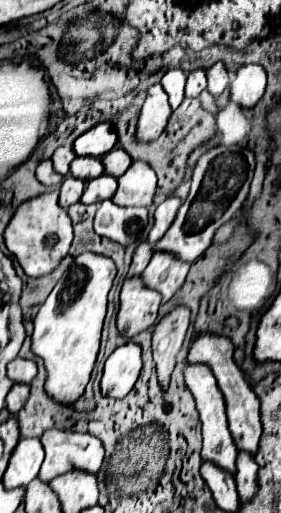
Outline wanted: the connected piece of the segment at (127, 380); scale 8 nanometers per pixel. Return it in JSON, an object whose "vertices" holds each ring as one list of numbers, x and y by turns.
{"vertices":[[124,344,116,348,106,360,102,374,102,394,108,398,124,398,136,384,138,374,142,370,142,356,138,344]]}

